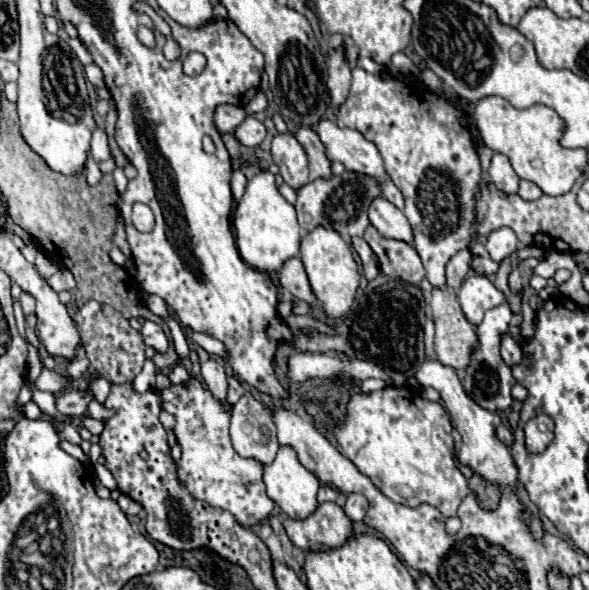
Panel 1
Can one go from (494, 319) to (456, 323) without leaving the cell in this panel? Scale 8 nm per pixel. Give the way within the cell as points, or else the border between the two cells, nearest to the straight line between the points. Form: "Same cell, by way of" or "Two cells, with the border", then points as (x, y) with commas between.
Two cells, with the border (466, 369), (467, 366), (469, 366), (469, 364), (471, 363), (472, 353), (474, 352), (474, 349), (478, 347), (478, 336), (476, 333), (476, 327)

